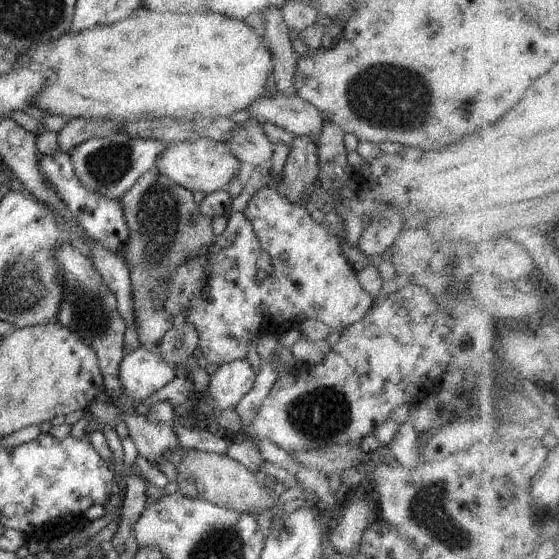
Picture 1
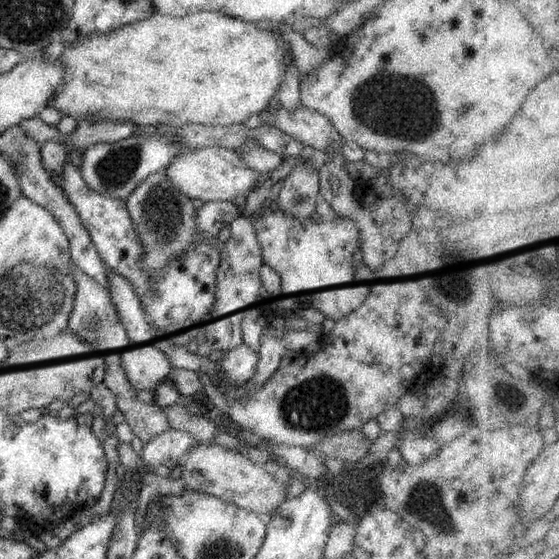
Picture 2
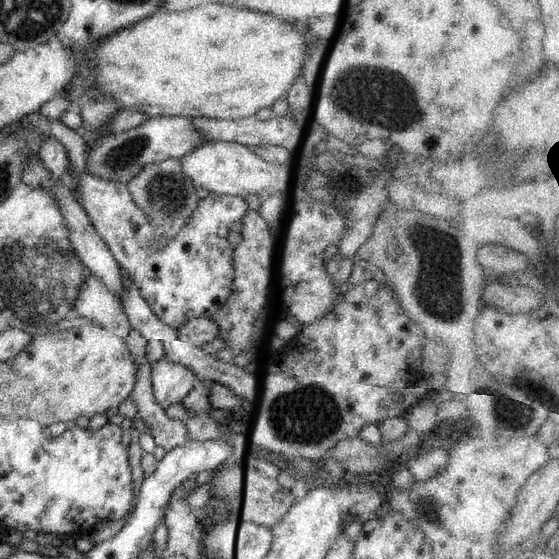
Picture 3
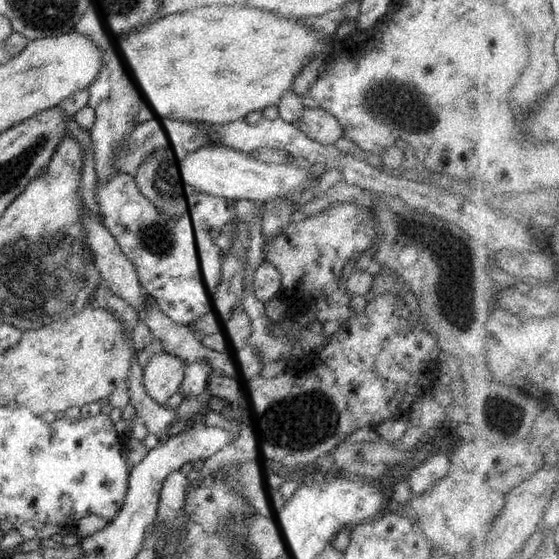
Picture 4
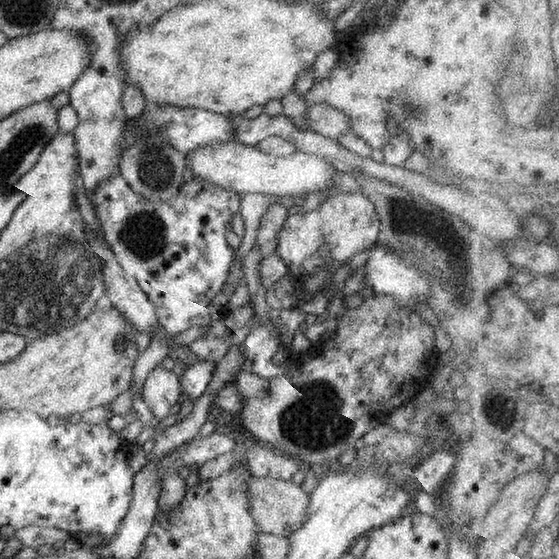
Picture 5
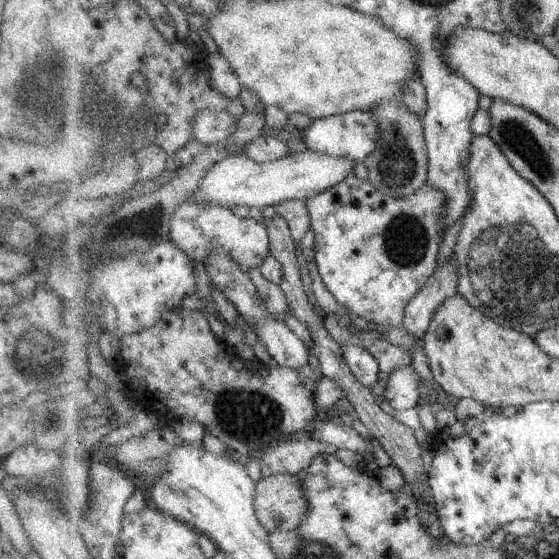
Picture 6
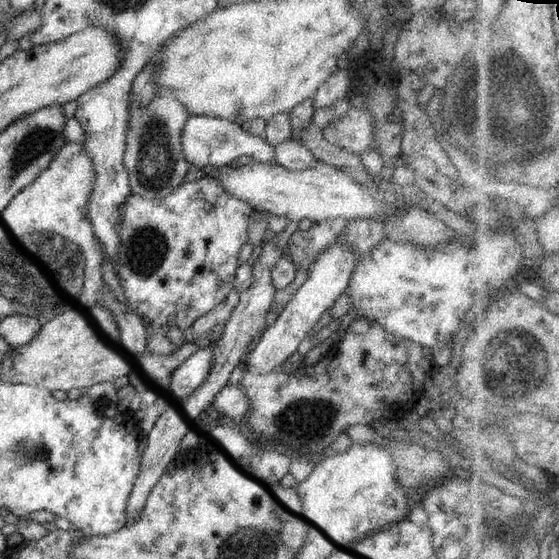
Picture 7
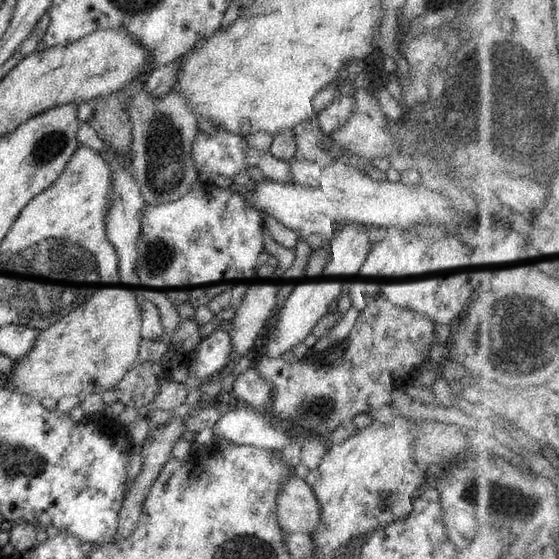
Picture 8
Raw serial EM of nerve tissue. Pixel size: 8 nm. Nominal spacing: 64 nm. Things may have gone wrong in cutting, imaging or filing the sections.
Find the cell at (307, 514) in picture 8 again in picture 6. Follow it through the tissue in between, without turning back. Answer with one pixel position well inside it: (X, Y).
(278, 506)

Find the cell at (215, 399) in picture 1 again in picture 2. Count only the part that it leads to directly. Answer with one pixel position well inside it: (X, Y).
(239, 366)

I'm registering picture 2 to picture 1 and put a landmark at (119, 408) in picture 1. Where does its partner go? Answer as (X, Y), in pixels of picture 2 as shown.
(117, 397)

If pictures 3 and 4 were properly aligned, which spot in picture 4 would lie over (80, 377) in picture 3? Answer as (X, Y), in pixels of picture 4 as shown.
(67, 370)

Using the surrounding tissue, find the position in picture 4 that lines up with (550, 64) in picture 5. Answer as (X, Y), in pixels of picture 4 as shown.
(553, 71)

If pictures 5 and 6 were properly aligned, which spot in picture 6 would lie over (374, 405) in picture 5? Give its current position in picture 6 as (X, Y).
(177, 410)

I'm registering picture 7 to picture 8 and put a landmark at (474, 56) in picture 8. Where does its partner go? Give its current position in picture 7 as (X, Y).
(471, 61)

